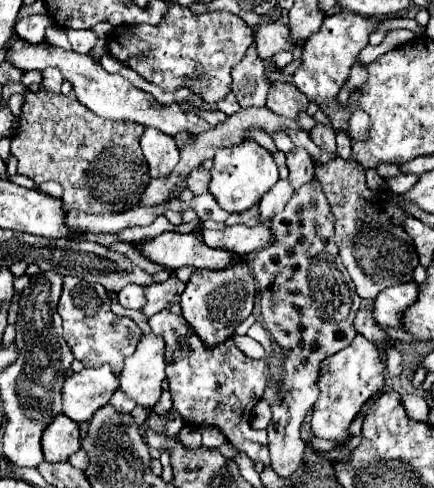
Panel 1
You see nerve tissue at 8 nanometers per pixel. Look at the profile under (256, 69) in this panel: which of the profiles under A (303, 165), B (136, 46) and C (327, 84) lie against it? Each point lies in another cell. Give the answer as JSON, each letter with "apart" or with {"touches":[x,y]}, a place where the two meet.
{"A":"apart","B":{"touches":[236,65]},"C":"apart"}

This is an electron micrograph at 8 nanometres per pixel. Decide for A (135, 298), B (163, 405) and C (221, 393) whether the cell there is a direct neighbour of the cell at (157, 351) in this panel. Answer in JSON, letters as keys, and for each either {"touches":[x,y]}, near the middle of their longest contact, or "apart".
{"A":"apart","B":{"touches":[158,400]},"C":{"touches":[165,350]}}

